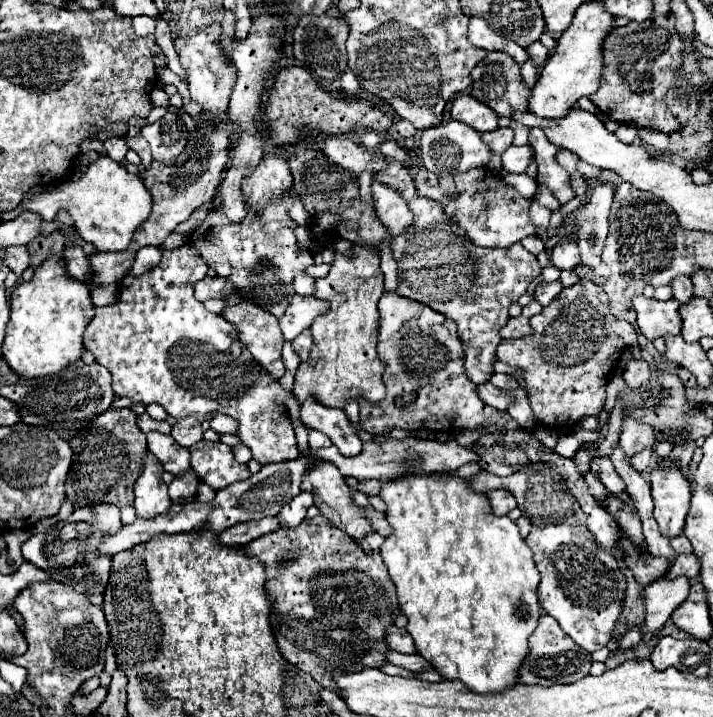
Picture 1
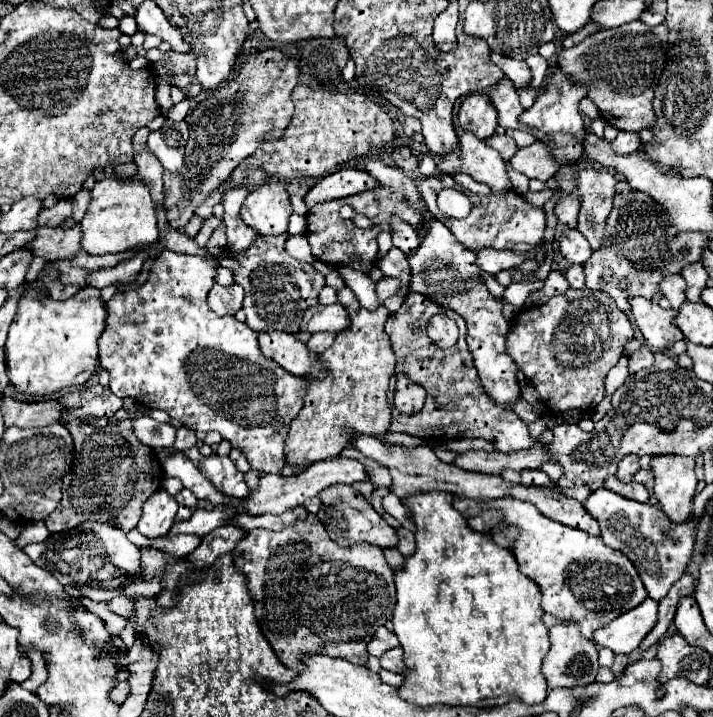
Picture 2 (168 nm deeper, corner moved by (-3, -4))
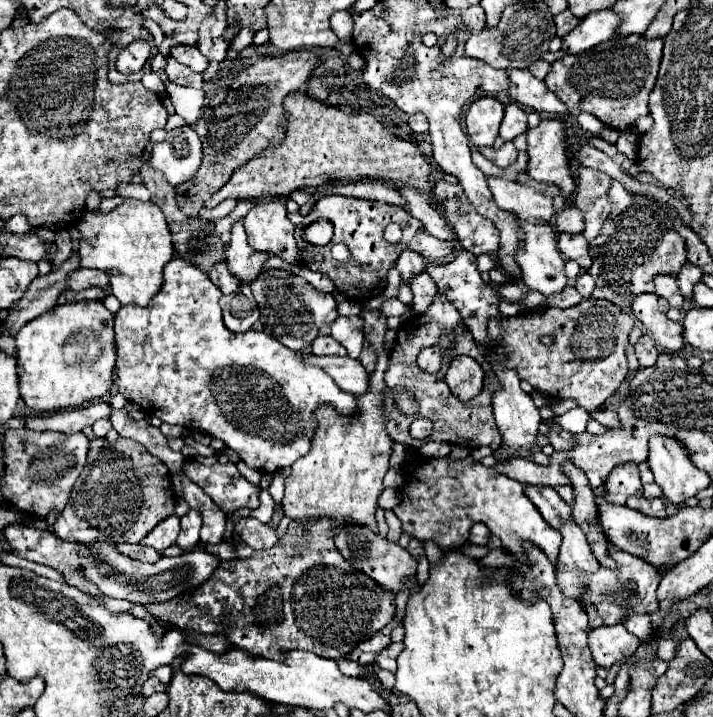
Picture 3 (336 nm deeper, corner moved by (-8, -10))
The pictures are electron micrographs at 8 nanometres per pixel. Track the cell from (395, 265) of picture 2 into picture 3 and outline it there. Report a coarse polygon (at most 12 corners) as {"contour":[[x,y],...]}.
{"contour":[[420,272],[410,280],[414,314],[424,312],[438,292]]}

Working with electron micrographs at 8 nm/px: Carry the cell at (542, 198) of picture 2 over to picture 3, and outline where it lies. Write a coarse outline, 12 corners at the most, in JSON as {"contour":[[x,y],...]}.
{"contour":[[488,176],[498,208],[528,222],[550,222],[550,196]]}

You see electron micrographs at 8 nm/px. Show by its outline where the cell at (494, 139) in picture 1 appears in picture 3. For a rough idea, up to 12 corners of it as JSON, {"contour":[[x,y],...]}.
{"contour":[[512,142],[502,148],[478,148],[484,158],[500,168],[510,166],[518,156]]}

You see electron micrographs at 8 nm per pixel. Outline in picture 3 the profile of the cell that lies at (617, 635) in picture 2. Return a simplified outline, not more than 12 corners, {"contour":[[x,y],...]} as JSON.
{"contour":[[622,624],[588,636],[594,662],[610,668],[630,658],[642,642]]}

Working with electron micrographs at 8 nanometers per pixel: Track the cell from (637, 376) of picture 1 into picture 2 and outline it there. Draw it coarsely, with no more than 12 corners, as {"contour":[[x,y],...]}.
{"contour":[[639,348],[629,356],[629,372],[653,366],[653,352]]}

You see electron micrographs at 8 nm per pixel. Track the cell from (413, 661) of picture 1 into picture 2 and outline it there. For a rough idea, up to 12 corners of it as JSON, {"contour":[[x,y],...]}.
{"contour":[[401,646],[387,650],[379,664],[383,670],[403,674]]}

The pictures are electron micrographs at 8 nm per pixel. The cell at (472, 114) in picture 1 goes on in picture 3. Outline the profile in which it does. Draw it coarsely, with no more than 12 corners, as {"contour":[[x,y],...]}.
{"contour":[[476,98],[466,110],[474,146],[492,146],[504,104]]}

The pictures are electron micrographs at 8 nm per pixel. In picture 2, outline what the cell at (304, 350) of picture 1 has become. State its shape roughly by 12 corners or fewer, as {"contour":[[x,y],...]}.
{"contour":[[333,332],[311,336],[309,350],[323,354],[335,340]]}

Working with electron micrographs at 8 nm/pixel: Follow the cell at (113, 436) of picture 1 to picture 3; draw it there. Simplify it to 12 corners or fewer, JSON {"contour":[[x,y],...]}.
{"contour":[[94,436],[54,534],[140,542],[174,514],[166,464]]}

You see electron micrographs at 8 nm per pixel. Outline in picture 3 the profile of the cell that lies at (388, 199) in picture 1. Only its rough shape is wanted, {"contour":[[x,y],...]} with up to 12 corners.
{"contour":[[404,250],[396,260],[400,276],[408,282],[424,270],[424,258],[418,252]]}

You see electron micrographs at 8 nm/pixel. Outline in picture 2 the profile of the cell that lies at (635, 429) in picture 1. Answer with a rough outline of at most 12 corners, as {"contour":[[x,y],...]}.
{"contour":[[629,454],[621,460],[617,478],[631,482],[639,470],[639,458]]}

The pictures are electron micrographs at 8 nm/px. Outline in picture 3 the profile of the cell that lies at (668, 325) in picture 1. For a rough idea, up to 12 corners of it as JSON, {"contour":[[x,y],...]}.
{"contour":[[640,294],[632,312],[664,352],[684,346],[682,324],[658,310],[656,294]]}

